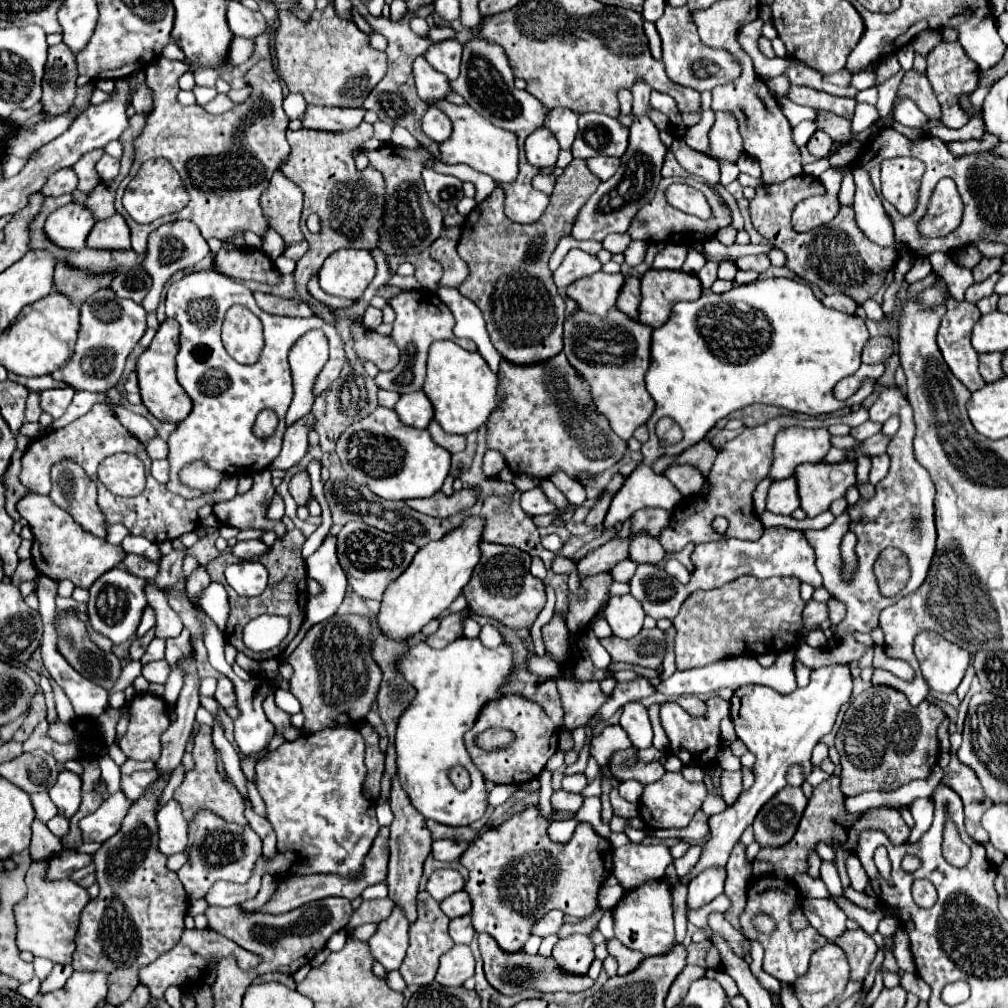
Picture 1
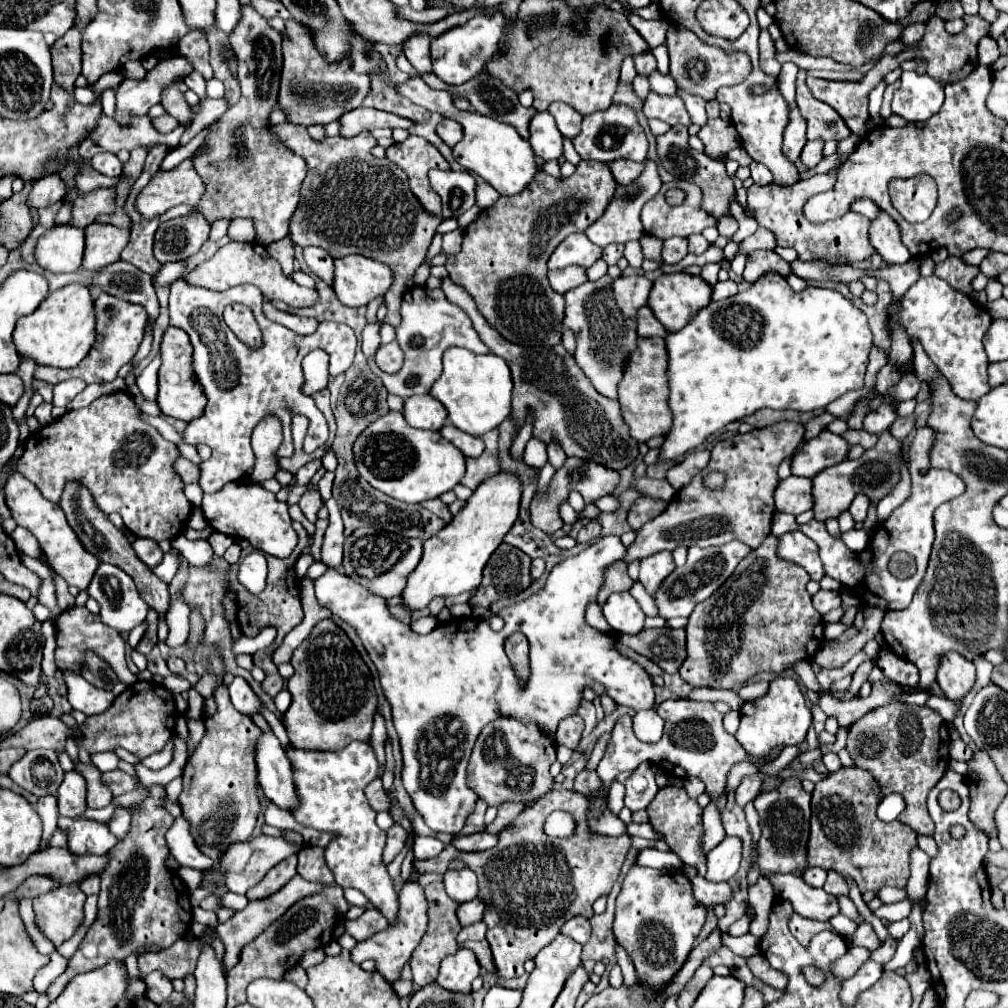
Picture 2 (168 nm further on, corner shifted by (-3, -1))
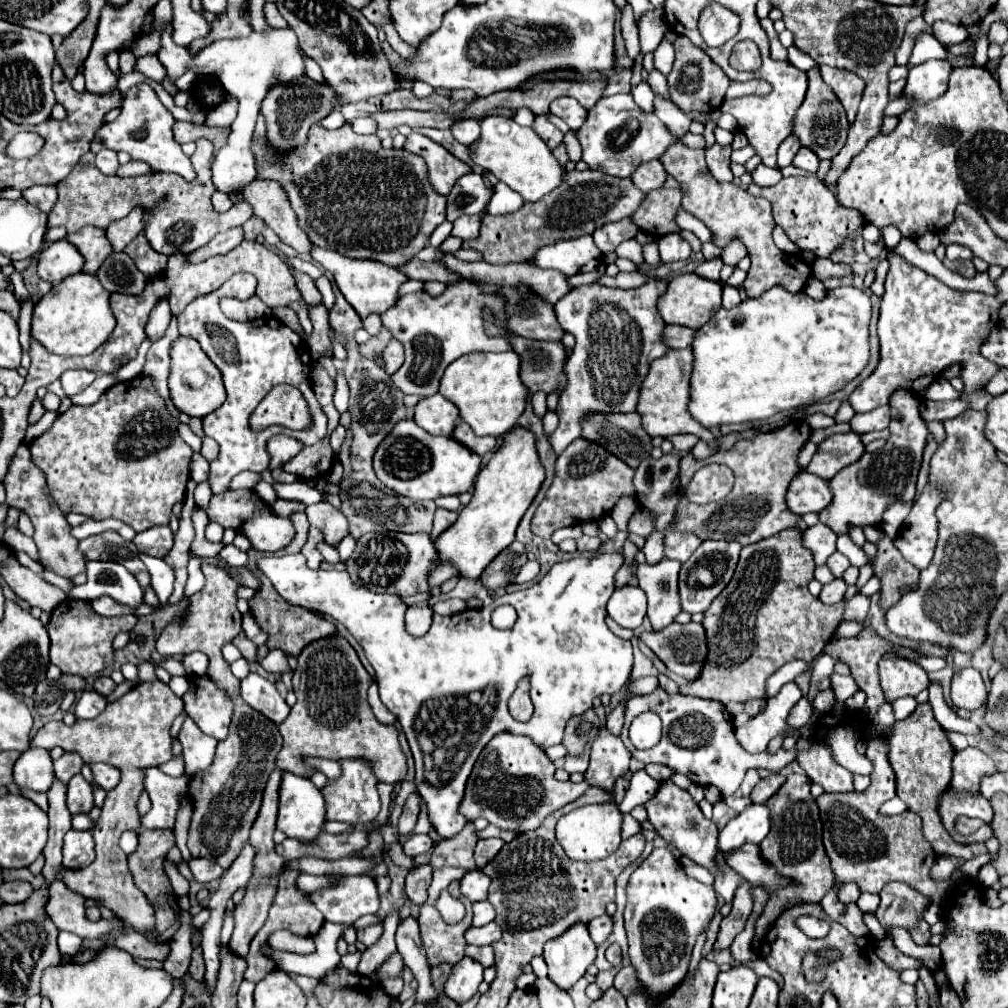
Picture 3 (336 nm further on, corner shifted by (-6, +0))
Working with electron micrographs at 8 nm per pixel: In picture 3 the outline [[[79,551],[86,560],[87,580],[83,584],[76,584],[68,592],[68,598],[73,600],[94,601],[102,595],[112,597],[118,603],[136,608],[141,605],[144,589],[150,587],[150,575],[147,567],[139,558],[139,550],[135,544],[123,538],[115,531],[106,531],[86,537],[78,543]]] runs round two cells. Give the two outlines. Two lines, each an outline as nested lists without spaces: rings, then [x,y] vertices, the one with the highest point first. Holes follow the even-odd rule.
[[[106,531],[86,537],[78,543],[79,551],[86,561],[115,561],[121,563],[136,577],[142,589],[150,587],[150,575],[147,567],[139,558],[135,544],[123,538],[115,531]]]
[[[86,561],[87,580],[76,584],[68,592],[73,600],[94,601],[102,595],[112,597],[118,603],[136,608],[141,605],[144,590],[136,577],[121,563],[115,561]]]

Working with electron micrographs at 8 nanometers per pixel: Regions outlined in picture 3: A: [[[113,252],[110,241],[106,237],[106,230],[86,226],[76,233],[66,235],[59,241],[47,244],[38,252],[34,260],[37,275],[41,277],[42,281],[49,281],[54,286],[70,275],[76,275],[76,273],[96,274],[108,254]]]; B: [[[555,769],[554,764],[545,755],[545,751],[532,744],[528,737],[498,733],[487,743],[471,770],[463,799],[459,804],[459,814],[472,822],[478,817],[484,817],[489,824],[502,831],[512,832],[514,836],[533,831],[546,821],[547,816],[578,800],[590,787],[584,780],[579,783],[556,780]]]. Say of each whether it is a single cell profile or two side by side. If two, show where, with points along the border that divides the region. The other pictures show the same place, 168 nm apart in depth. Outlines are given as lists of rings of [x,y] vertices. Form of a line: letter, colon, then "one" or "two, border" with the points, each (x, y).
A: two, border (63, 238), (83, 258), (84, 271)
B: one

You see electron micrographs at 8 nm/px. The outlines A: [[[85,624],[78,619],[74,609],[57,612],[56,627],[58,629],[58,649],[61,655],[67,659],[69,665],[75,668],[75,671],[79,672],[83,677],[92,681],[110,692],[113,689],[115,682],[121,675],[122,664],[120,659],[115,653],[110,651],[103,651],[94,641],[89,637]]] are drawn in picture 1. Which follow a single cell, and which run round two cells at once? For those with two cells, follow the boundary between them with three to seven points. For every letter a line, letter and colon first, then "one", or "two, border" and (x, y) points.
A: one

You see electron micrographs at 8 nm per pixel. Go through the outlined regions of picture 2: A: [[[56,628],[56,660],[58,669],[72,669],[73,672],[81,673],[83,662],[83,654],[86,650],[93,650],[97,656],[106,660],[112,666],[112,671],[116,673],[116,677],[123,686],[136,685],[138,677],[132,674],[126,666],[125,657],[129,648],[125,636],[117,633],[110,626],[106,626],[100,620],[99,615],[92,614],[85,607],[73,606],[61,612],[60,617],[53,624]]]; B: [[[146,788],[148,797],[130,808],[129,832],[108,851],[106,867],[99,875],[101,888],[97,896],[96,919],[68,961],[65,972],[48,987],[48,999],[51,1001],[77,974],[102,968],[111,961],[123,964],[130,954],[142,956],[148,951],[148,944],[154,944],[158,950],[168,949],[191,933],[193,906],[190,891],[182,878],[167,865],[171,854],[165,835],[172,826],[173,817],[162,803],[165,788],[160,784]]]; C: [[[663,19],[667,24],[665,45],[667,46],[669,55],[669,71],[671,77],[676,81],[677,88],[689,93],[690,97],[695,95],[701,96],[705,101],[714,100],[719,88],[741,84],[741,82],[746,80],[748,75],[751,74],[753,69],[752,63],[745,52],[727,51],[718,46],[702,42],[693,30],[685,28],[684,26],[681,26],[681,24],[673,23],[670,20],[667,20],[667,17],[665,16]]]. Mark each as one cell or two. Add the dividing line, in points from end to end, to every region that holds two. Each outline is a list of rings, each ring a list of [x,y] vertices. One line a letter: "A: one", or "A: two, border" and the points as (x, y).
A: one
B: one
C: one

